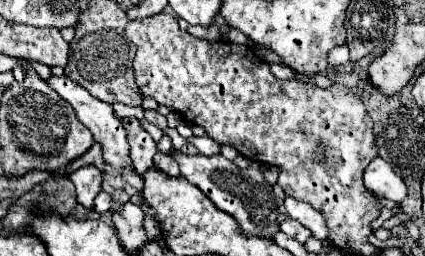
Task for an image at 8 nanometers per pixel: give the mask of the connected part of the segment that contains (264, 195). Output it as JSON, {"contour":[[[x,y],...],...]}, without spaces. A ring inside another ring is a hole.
{"contour":[[[177,153],[175,159],[179,161],[181,175],[197,185],[221,211],[229,213],[237,223],[239,229],[247,235],[257,235],[257,237],[267,237],[273,239],[279,233],[279,225],[283,219],[287,219],[287,211],[283,205],[283,199],[273,193],[269,185],[263,181],[263,173],[257,163],[251,163],[249,169],[239,169],[235,163],[227,161],[223,155],[183,155]]]}

